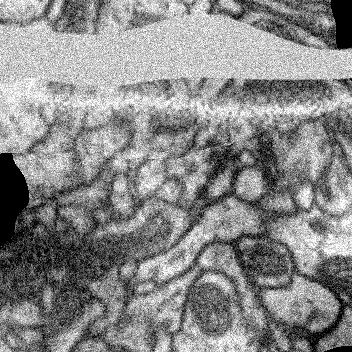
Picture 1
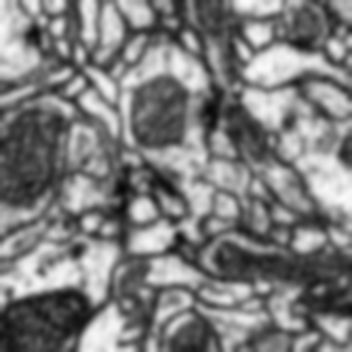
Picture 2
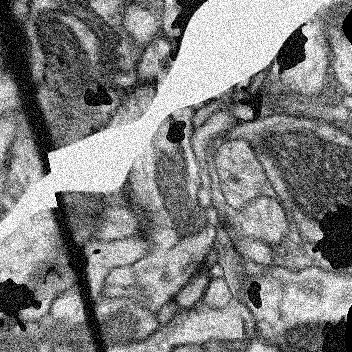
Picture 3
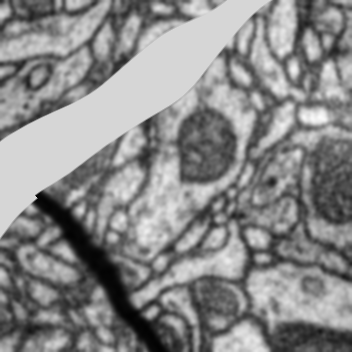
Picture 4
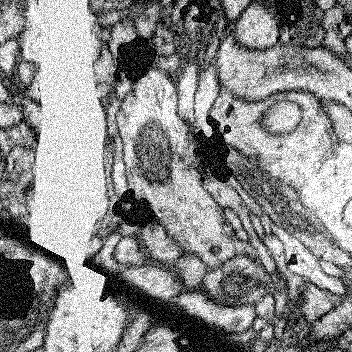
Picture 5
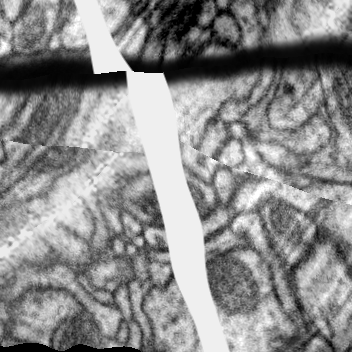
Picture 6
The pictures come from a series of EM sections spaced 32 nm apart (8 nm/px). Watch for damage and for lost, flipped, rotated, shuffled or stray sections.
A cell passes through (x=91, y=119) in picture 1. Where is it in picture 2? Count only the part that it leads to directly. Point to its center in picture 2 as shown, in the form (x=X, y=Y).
(x=218, y=144)

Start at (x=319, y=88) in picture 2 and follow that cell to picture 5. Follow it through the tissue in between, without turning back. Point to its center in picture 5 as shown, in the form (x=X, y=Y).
(x=346, y=127)

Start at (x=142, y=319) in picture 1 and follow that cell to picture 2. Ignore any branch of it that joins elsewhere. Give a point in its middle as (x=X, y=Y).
(x=232, y=328)

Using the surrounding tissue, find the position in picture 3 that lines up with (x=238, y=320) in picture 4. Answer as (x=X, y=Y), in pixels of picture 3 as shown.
(x=251, y=339)

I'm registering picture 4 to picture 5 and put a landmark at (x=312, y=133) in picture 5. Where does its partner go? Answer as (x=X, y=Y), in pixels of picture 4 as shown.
(x=11, y=90)

